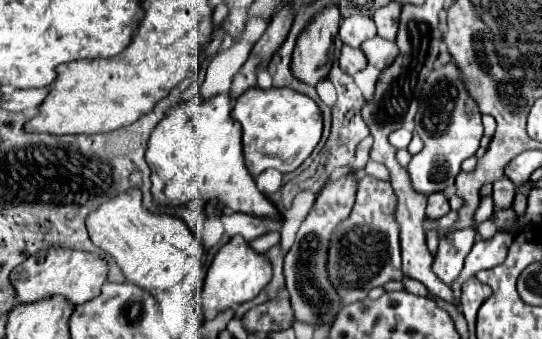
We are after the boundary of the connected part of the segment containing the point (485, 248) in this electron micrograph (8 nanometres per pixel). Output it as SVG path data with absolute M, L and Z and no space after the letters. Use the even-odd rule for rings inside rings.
M496 232L496 236L490 240L478 238L476 244L472 246L470 254L466 256L466 264L464 264L464 270L462 270L458 282L468 280L470 276L474 276L480 270L488 270L488 268L502 264L512 240L514 240L514 236L508 232Z

